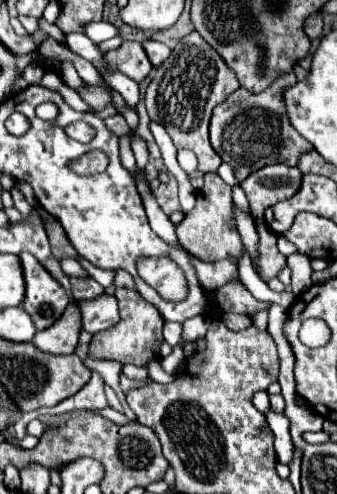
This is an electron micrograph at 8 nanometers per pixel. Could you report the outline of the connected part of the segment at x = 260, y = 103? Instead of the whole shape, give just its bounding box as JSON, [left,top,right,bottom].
[211,74,313,176]

